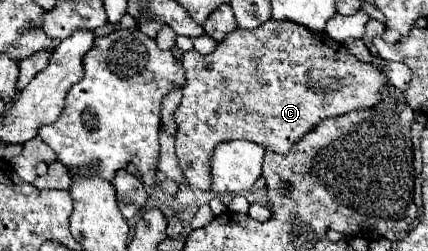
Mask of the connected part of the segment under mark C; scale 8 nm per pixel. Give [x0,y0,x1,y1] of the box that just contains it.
[174,18,388,192]

